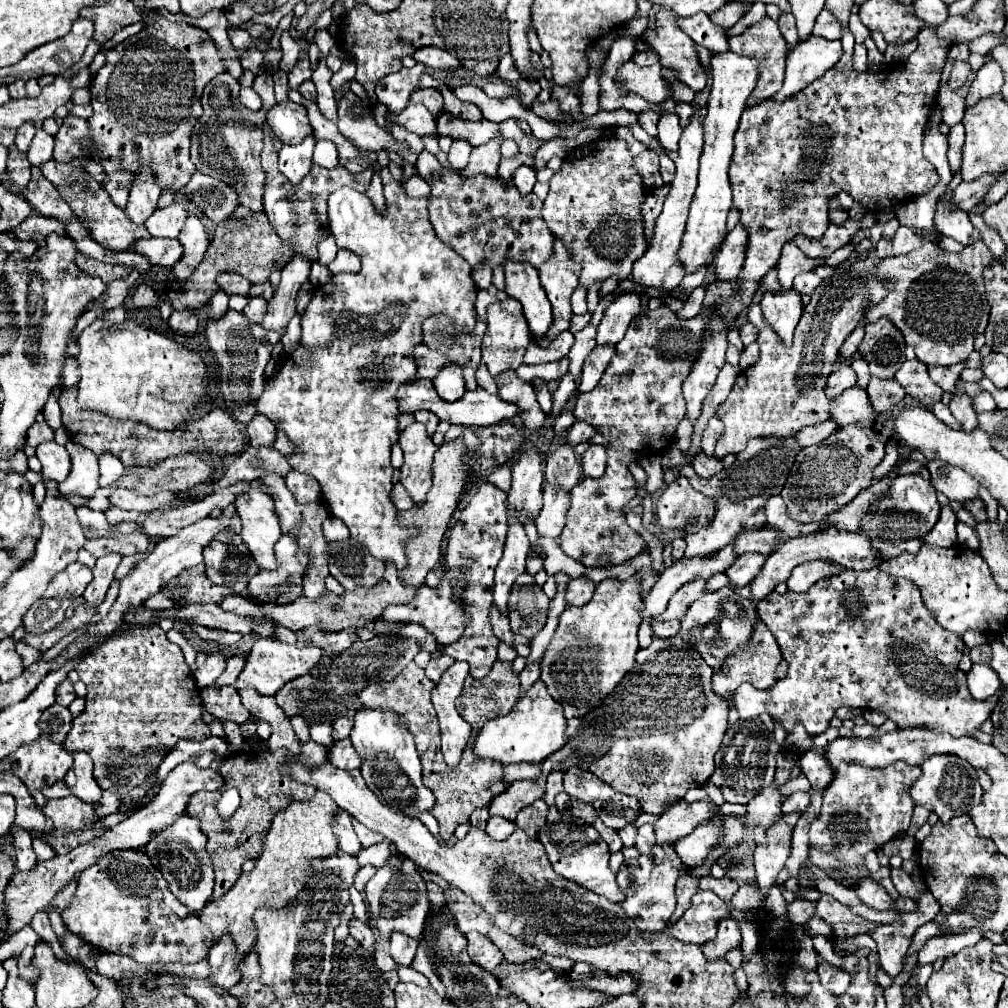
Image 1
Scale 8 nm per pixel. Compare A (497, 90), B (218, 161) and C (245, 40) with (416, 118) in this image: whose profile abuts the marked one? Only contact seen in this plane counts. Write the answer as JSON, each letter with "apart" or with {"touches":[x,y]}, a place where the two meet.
{"A":"apart","B":"apart","C":"apart"}

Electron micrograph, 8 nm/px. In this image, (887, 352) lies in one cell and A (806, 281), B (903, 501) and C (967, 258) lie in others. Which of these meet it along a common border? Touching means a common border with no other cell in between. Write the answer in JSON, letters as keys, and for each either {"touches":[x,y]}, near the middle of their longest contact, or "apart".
{"A":"apart","B":"apart","C":{"touches":[892,324]}}

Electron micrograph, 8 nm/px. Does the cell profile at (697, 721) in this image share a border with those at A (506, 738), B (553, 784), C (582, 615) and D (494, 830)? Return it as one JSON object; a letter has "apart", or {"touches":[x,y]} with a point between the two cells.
{"A":{"touches":[561,746]},"B":{"touches":[548,777]},"C":{"touches":[612,689]},"D":{"touches":[503,817]}}

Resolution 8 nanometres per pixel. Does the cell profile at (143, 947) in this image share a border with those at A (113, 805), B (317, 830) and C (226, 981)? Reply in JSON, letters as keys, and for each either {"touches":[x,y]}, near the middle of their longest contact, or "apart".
{"A":"apart","B":{"touches":[206,926]},"C":{"touches":[208,950]}}

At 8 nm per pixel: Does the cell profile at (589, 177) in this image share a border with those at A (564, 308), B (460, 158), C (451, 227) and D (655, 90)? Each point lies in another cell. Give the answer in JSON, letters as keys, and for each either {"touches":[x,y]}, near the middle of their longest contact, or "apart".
{"A":{"touches":[570,258]},"B":"apart","C":{"touches":[546,223]},"D":"apart"}

